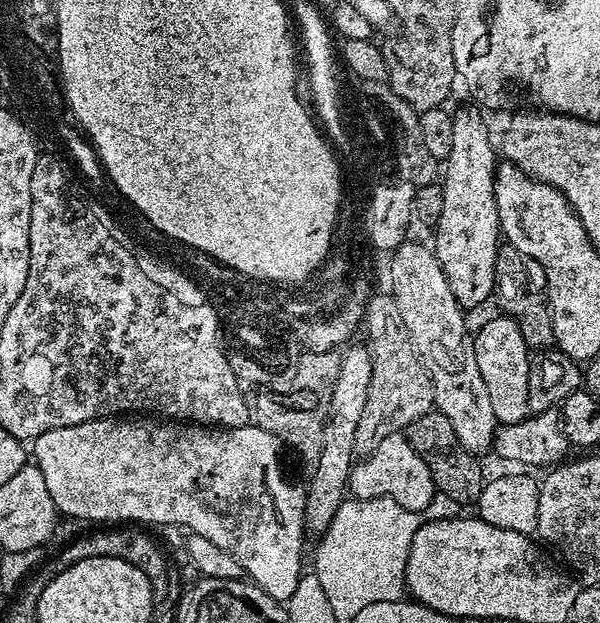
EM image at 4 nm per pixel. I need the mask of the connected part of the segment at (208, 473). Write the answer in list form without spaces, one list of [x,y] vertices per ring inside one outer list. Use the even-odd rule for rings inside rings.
[[[114,416],[112,418],[96,418],[83,424],[64,426],[54,430],[45,430],[38,438],[32,439],[31,454],[35,457],[36,466],[43,472],[43,480],[47,480],[47,492],[51,492],[51,500],[56,504],[62,515],[70,514],[73,518],[86,518],[89,522],[170,522],[181,524],[189,534],[207,536],[207,540],[215,540],[223,552],[231,552],[239,560],[242,571],[251,579],[254,586],[263,592],[270,594],[279,604],[288,603],[291,592],[299,584],[303,567],[301,567],[301,549],[305,546],[307,527],[304,518],[304,504],[301,503],[301,495],[294,490],[293,482],[283,476],[283,469],[274,461],[275,446],[278,441],[271,432],[256,424],[248,426],[231,426],[228,428],[210,428],[204,424],[182,424],[177,420],[153,420],[157,422],[132,422],[129,416]],[[287,484],[287,506],[281,506],[285,502],[275,500],[275,492],[279,486]],[[287,508],[287,514],[281,514],[279,510]]]

